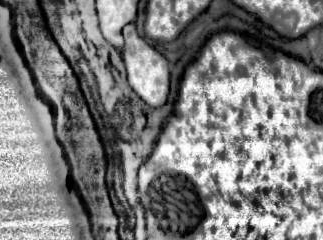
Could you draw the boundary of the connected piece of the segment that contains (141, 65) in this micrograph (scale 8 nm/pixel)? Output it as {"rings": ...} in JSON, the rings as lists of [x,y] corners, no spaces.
{"rings":[[[135,24],[123,28],[125,46],[121,50],[127,66],[127,81],[131,88],[151,108],[161,108],[169,96],[169,62],[139,34]]]}

